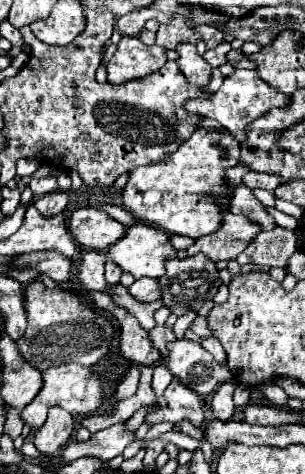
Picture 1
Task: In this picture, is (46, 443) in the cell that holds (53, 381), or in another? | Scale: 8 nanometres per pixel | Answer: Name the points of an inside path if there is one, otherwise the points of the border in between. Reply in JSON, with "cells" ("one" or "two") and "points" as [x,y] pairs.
{"cells":"two","points":[[33,432],[44,425],[49,409],[52,406],[64,408],[65,411],[70,412],[77,419]]}

